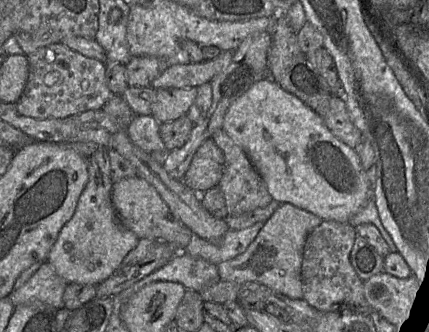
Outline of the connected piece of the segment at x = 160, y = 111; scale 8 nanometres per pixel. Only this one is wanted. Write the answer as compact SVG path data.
M199 87L158 89L153 116L159 122L168 122L188 114Z

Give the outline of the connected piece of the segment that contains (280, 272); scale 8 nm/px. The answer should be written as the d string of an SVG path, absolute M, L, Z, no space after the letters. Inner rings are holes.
M281 203L253 242L241 254L217 264L218 279L257 282L291 299L303 299L301 263L309 233L323 222L318 216L290 203Z

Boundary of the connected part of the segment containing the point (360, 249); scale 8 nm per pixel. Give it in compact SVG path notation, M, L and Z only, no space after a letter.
M356 235L350 251L350 263L362 281L384 271L385 257L365 238Z

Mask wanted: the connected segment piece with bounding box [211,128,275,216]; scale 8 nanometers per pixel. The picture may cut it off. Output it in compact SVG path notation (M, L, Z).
M222 128L216 130L211 139L219 147L225 158L223 174L217 187L222 191L225 198L228 215L240 215L256 208L265 207L275 201L247 154Z

